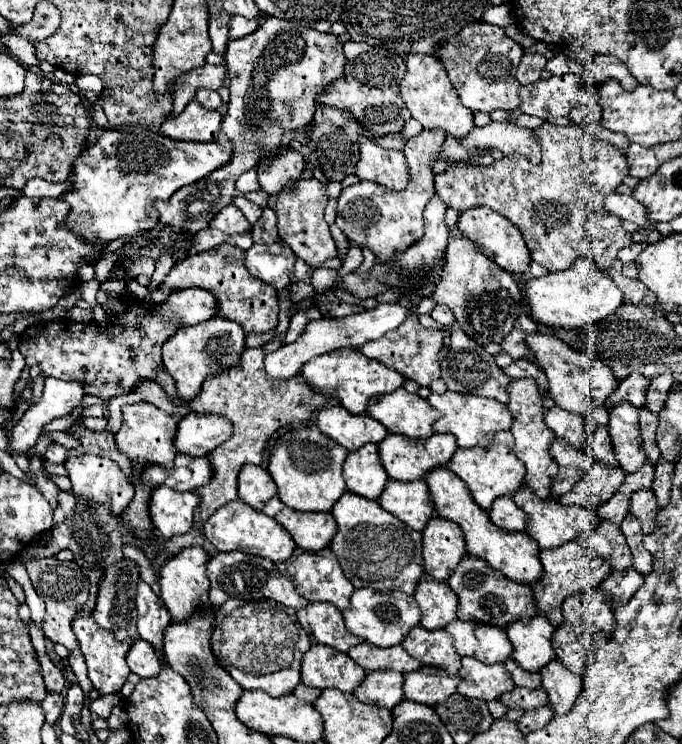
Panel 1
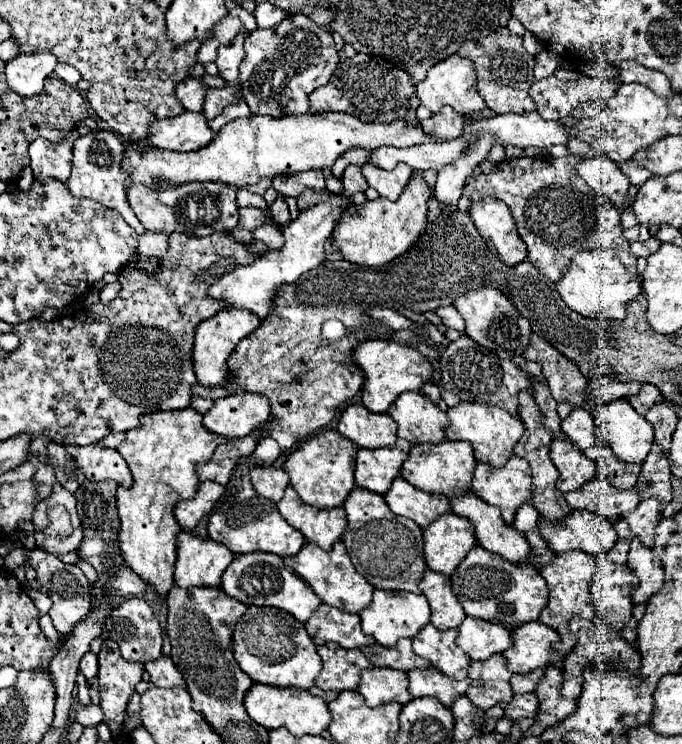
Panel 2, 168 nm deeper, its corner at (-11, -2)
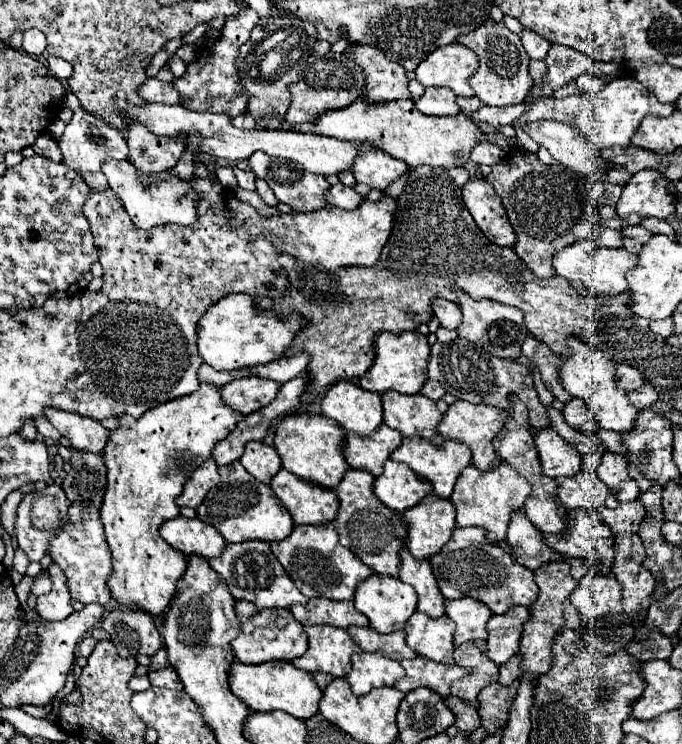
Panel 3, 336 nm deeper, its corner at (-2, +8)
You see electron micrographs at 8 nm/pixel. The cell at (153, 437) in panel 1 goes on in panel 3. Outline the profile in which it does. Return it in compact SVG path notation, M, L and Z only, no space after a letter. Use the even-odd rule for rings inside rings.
M200 384L194 394L154 406L140 418L130 418L128 414L118 418L120 426L110 432L104 448L108 494L104 496L100 518L114 566L108 588L120 604L162 614L170 604L176 582L186 570L186 558L170 550L170 544L164 542L158 528L164 520L178 516L180 508L174 500L182 494L190 470L208 460L214 444L234 430L242 418L226 408L218 390L216 386Z

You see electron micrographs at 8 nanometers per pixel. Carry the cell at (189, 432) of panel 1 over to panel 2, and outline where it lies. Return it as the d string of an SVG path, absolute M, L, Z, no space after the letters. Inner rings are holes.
M239 394L239 396L227 396L227 398L219 398L215 400L213 408L205 414L203 424L207 426L207 430L219 434L219 436L227 436L231 438L245 438L251 430L263 426L271 416L271 404L263 394Z

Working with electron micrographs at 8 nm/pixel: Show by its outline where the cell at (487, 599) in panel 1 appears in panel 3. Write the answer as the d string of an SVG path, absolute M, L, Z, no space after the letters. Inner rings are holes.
M456 528L450 542L430 558L438 588L448 600L474 598L486 604L492 614L506 614L512 606L530 606L538 596L532 570L518 566L514 550L506 540L490 542L484 530L478 528Z

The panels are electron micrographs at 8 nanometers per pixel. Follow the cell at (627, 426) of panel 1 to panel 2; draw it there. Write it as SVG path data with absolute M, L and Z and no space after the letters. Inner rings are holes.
M625 398L595 408L597 438L605 438L621 460L641 464L653 446L651 424Z

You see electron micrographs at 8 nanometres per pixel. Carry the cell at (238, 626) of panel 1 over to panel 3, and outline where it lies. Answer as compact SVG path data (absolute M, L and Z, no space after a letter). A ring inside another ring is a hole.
M238 600L236 602L236 616L240 620L240 634L232 640L232 650L236 660L244 664L262 664L270 660L284 660L292 662L306 654L308 640L304 626L294 622L290 614L278 610L258 610L252 602ZM290 624L290 626L288 626Z

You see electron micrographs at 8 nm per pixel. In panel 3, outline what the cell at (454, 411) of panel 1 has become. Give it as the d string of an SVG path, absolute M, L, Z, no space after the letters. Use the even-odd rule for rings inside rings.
M456 400L448 412L444 414L442 422L438 424L438 432L448 440L460 440L470 446L472 450L472 464L478 466L478 470L492 470L500 464L500 458L492 446L492 438L504 428L508 418L508 412L502 408L494 408L488 404L470 404L464 400Z

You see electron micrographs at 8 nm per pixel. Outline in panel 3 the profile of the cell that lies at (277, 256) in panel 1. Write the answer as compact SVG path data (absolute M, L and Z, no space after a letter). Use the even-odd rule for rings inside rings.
M340 182L336 186L330 186L330 190L326 192L324 198L326 198L324 206L342 208L342 210L354 210L358 206L358 202L362 202L362 196L358 196L354 192L354 188L348 188Z

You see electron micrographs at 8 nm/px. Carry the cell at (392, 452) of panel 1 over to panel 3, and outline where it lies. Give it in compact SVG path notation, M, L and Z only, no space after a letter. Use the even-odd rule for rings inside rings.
M404 438L404 442L400 444L400 448L396 448L390 458L396 460L396 462L408 464L416 474L420 474L422 478L426 478L434 486L434 492L438 496L442 496L442 498L450 498L460 472L464 470L464 466L470 466L470 462L472 462L470 448L464 446L462 442L444 440L438 446L438 444L434 444L430 440L422 440L422 438Z

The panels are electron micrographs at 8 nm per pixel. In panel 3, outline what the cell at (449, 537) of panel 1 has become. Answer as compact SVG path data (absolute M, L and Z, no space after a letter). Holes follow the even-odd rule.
M428 494L402 516L408 526L408 550L414 558L438 554L456 528L456 510L452 502L436 494Z

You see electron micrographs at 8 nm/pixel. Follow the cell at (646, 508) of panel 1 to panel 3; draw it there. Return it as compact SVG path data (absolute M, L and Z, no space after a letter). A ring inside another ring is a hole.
M632 500L632 502L620 502L614 510L602 506L596 510L598 518L602 518L614 534L622 534L622 532L638 532L640 522L646 518L646 508L640 500Z

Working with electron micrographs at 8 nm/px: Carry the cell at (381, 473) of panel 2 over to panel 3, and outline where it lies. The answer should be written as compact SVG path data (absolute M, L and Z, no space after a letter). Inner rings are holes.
M382 424L374 436L358 436L354 432L346 432L344 458L350 468L366 470L372 476L380 476L384 470L384 462L390 454L402 444L402 436L398 430Z

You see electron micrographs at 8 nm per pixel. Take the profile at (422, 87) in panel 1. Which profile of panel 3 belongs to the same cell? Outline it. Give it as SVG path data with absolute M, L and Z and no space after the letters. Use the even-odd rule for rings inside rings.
M452 42L448 46L442 46L434 50L424 62L416 68L416 80L424 86L446 86L456 96L472 96L468 78L478 68L478 56L458 44Z

